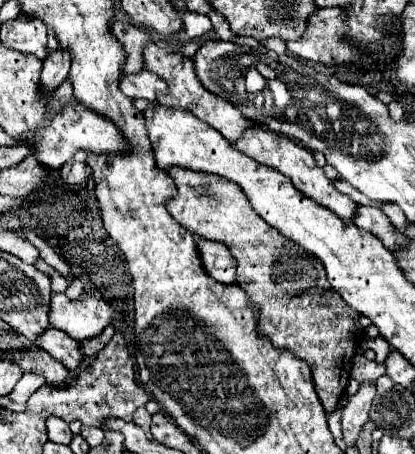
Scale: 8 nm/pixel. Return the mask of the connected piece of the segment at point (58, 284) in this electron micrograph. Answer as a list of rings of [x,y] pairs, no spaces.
[[[37,259],[37,269],[43,271],[43,273],[47,273],[47,275],[51,277],[51,287],[53,287],[53,291],[65,291],[67,281],[65,281],[65,277],[63,277],[59,271],[55,271],[55,269],[53,269],[51,265],[47,265],[43,259]]]

